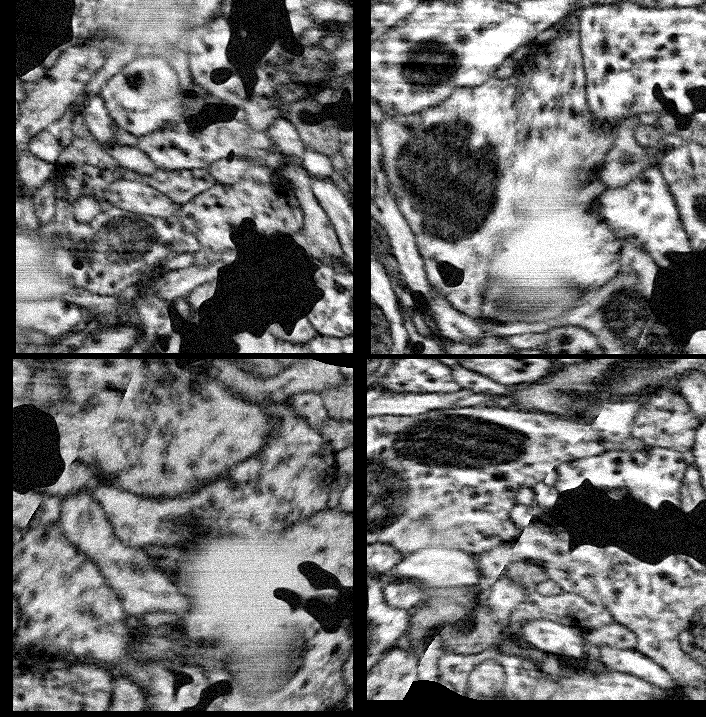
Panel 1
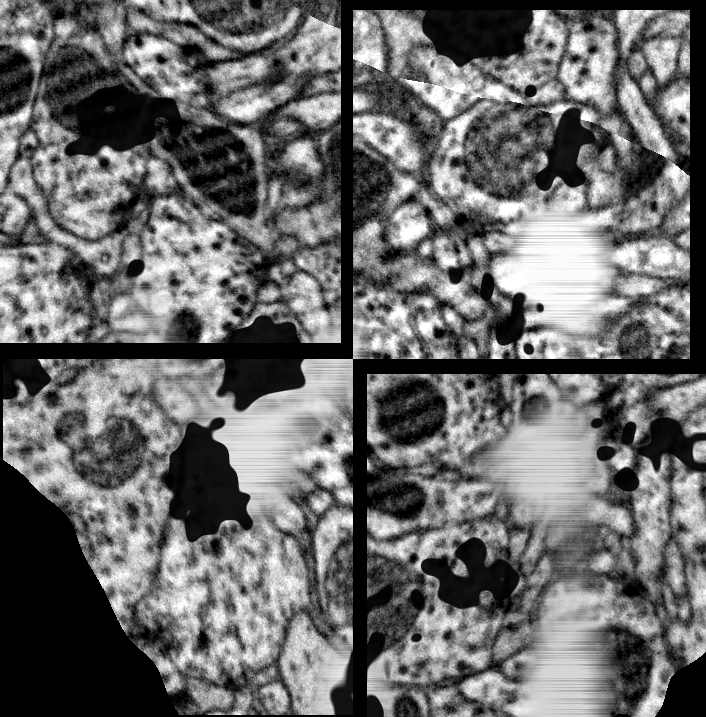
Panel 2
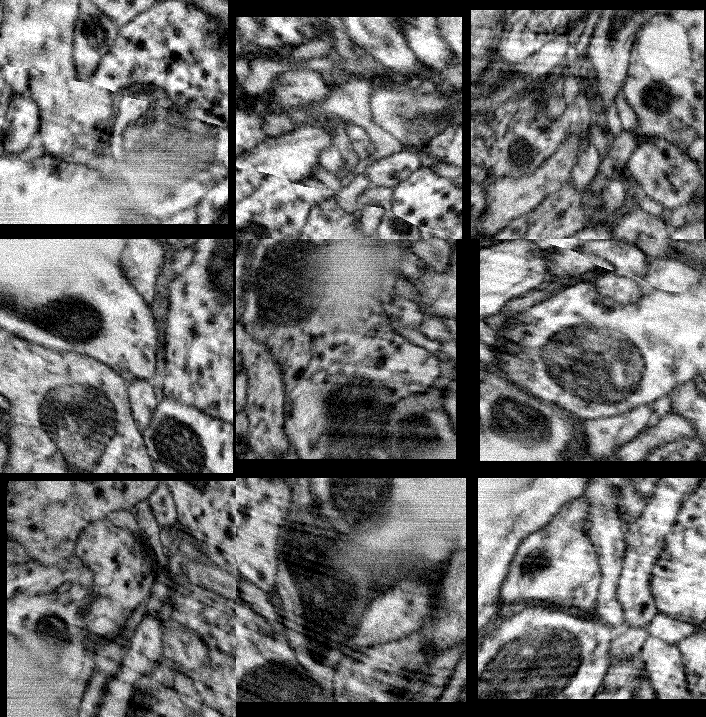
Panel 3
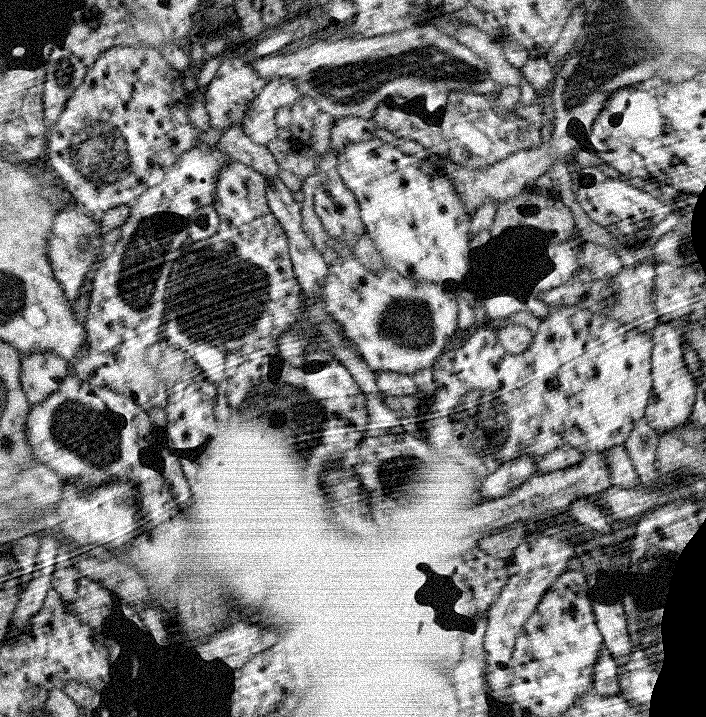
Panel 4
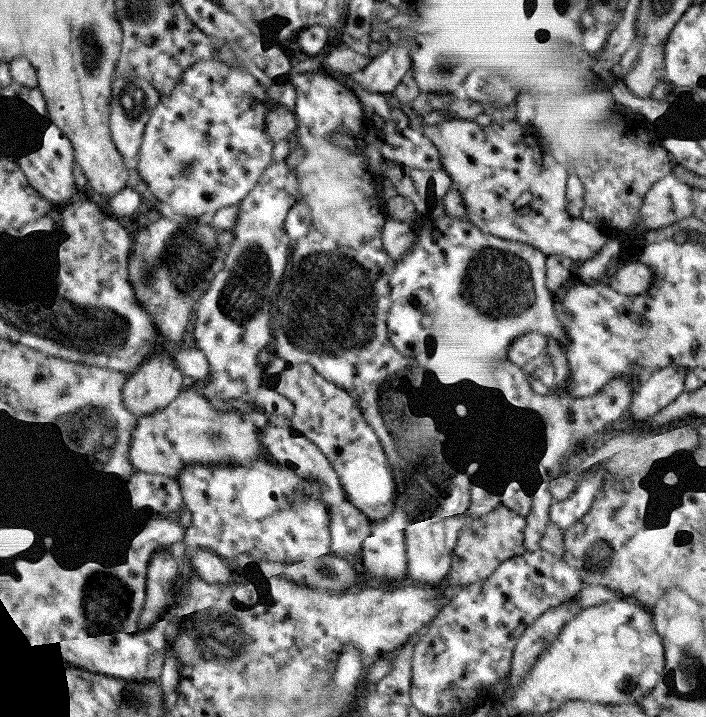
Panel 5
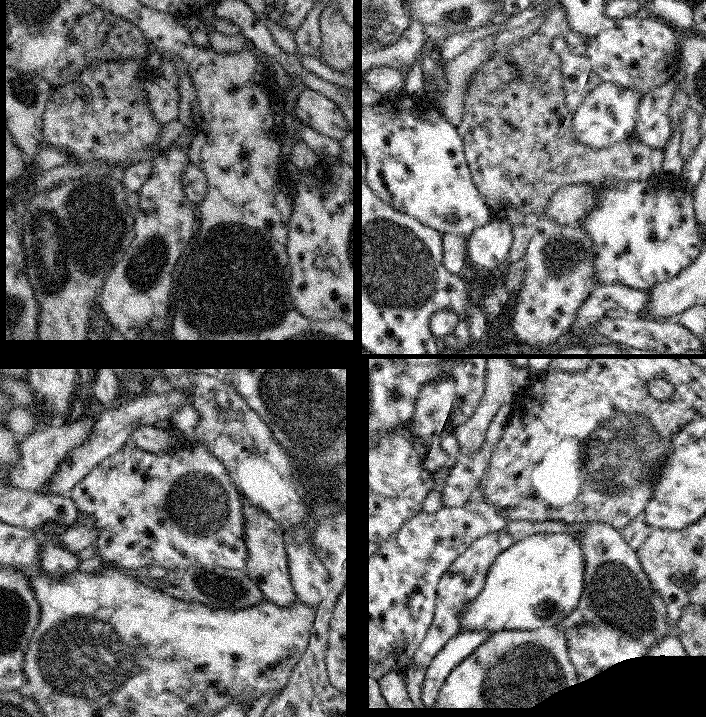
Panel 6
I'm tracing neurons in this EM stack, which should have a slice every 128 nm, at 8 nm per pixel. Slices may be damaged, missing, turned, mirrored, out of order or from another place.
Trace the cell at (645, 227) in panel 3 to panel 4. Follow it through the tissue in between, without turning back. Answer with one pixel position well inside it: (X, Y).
(595, 262)

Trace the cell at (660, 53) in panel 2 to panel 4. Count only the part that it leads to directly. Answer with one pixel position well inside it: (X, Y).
(622, 472)

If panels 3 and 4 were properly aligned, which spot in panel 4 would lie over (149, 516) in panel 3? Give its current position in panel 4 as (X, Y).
(35, 505)

